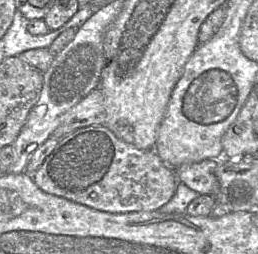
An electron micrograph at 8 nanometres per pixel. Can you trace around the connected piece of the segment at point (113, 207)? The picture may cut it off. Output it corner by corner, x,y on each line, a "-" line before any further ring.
92,125
77,129
59,140
54,151
45,159
40,168
33,174
36,185
44,192
66,198
70,201
88,206
90,208
110,213
126,213
133,211
157,211
164,206
174,195
178,179
175,170
163,162
154,150
142,150
119,139
104,125

